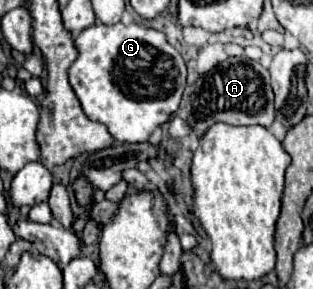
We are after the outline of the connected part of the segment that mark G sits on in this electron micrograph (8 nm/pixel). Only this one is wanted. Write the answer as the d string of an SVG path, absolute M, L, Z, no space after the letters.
M93 23L75 37L79 51L69 67L69 83L91 121L103 123L121 143L143 143L177 111L186 86L187 67L161 31L137 23Z

